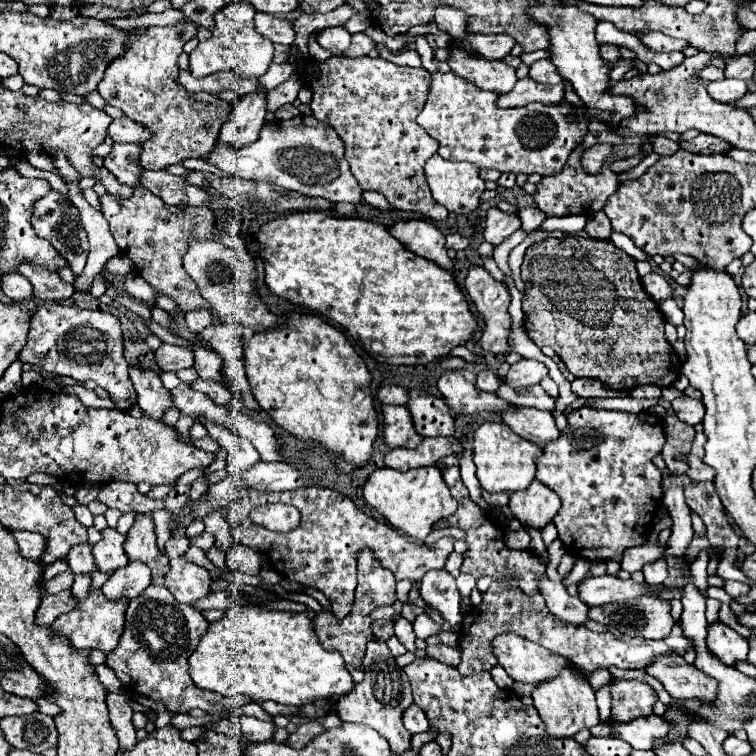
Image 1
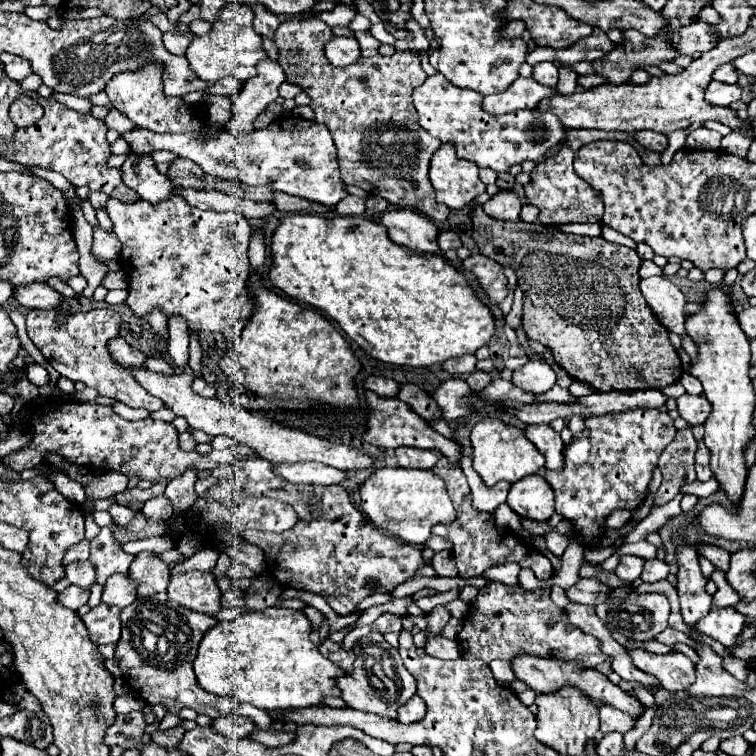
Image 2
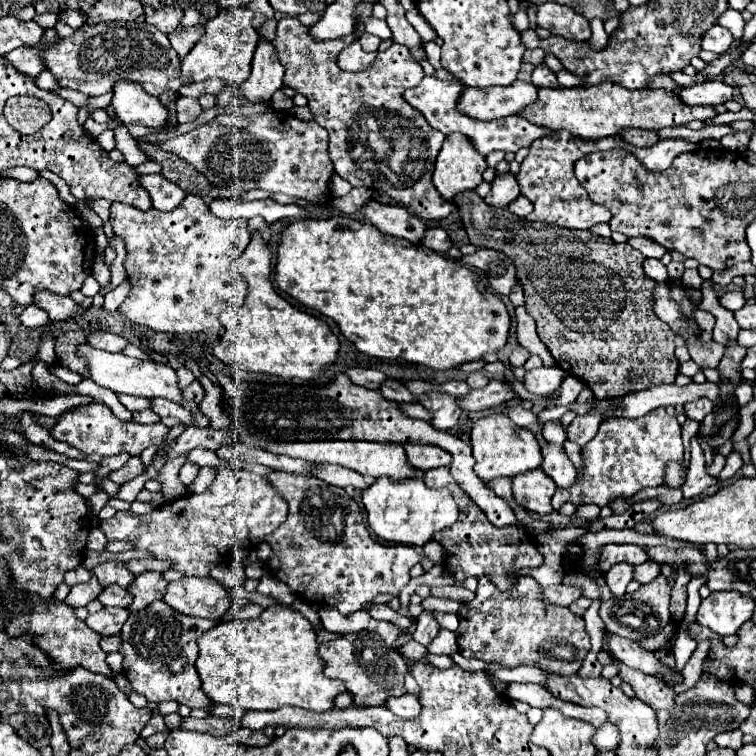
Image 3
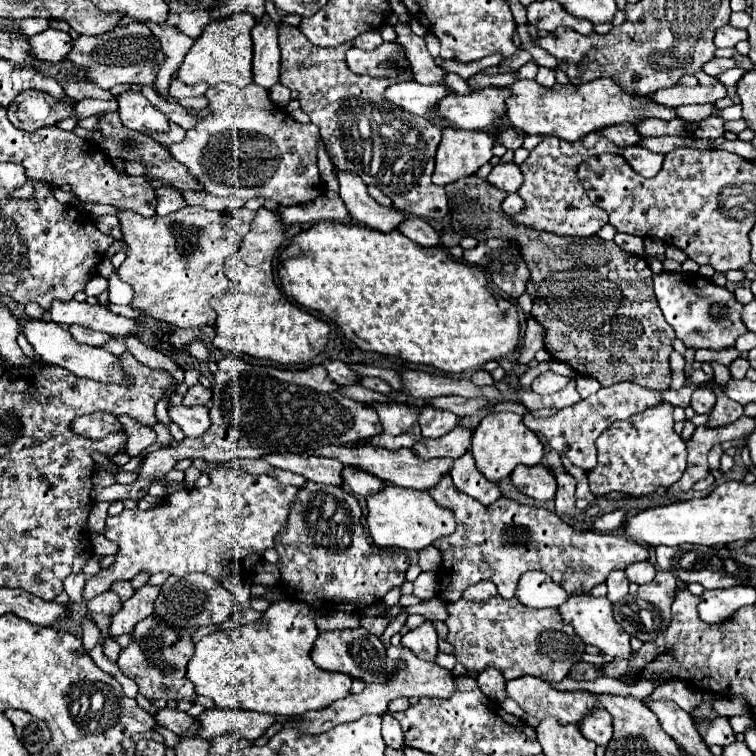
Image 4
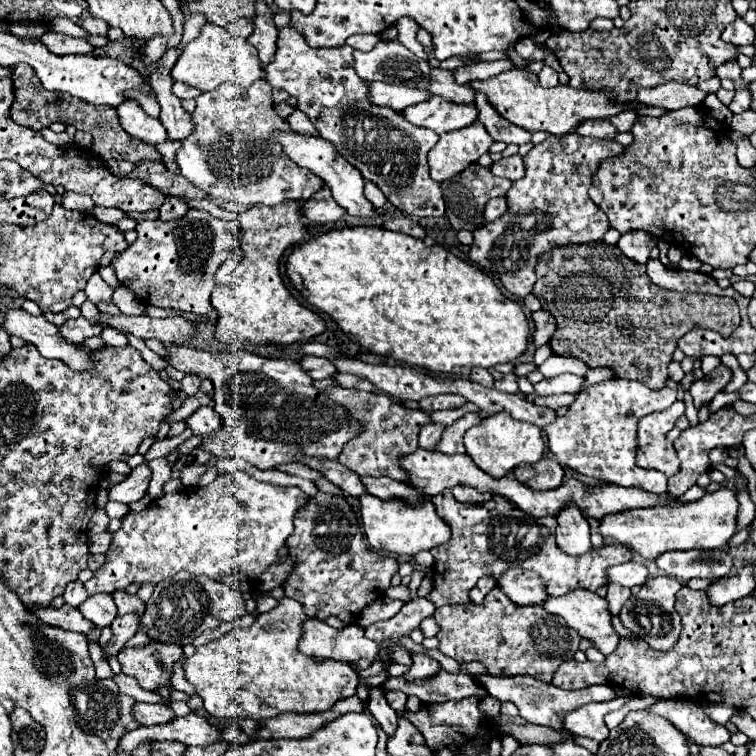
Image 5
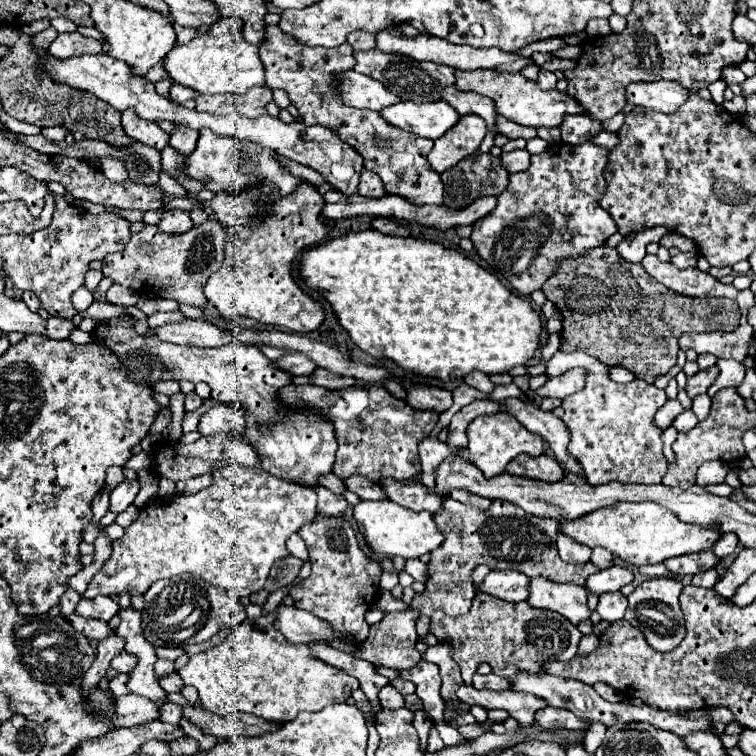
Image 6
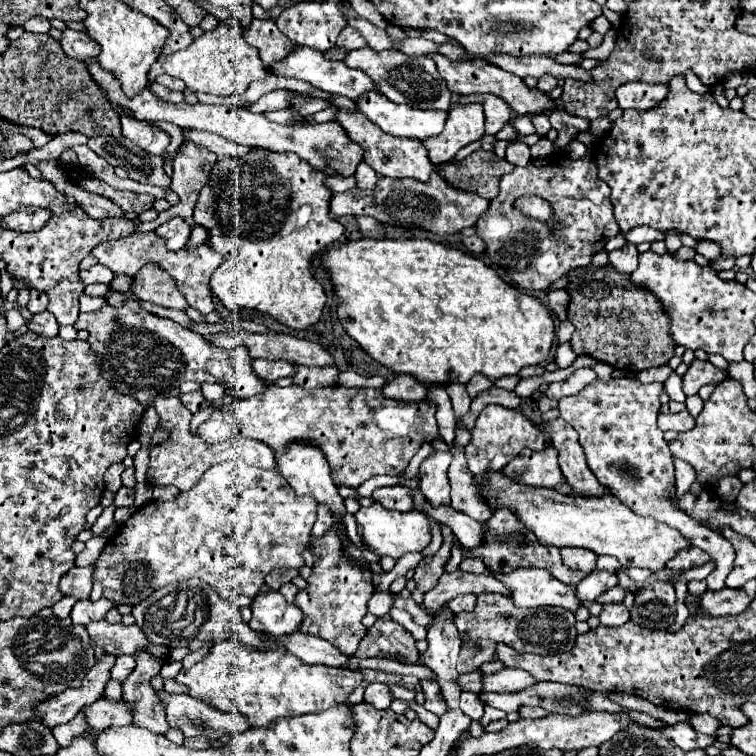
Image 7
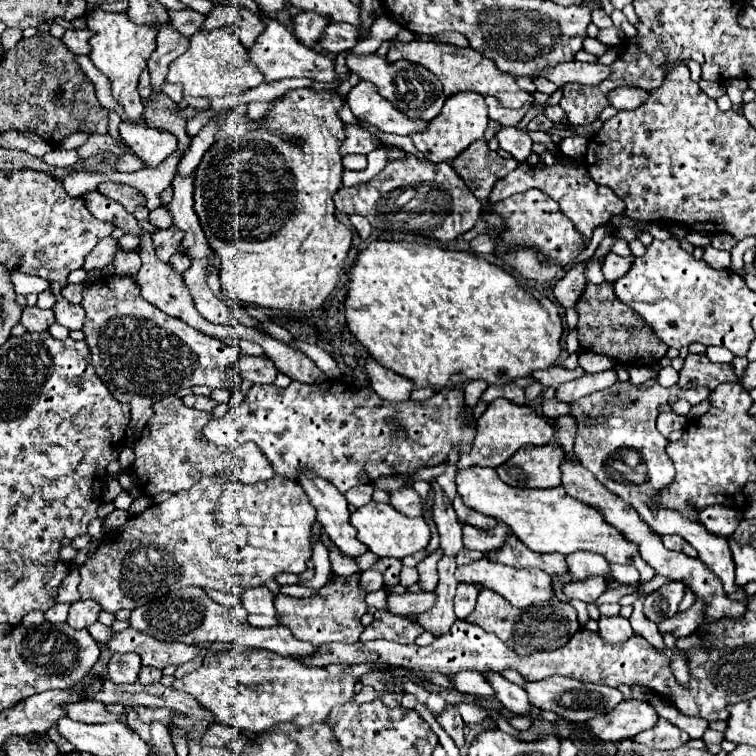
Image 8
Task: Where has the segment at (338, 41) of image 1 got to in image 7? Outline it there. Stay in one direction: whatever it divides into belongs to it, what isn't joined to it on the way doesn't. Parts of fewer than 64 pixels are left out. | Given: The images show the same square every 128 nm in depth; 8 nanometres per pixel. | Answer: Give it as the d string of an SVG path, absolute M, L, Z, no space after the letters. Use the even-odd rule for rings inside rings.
M366 46L360 50L348 52L344 64L368 74L372 82L376 84L376 88L396 104L406 104L410 108L420 108L420 110L450 110L452 106L452 94L446 88L444 80L440 78L436 70L436 64L430 58L422 58L422 56L410 58L402 54L400 50L376 52Z

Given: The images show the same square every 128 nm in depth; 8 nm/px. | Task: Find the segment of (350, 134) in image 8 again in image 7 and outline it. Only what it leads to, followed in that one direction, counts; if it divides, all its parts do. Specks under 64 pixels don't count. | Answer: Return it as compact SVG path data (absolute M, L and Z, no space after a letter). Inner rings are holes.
M98 62L88 64L88 70L92 74L92 78L96 80L96 84L106 90L106 96L112 104L118 104L126 110L130 110L138 120L148 120L148 122L156 122L156 120L166 120L172 122L180 128L192 128L192 130L206 130L206 132L214 132L218 136L224 136L236 144L244 144L244 146L262 146L262 148L270 148L276 152L294 152L298 154L302 160L306 160L310 166L326 172L326 174L340 174L340 176L350 176L356 172L358 162L364 158L364 150L354 142L348 140L348 132L344 132L344 128L340 126L340 122L324 122L324 124L294 124L294 126L282 126L276 122L266 120L262 114L252 114L246 108L234 108L234 106L216 106L216 104L170 104L164 102L160 98L156 98L148 88L144 88L140 92L140 96L134 98L126 98L120 90L118 80L100 68Z

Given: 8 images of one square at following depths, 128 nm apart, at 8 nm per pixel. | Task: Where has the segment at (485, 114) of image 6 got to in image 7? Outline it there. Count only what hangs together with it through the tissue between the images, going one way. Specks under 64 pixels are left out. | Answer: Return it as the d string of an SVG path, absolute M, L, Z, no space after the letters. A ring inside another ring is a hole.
M470 94L458 96L458 102L480 102L486 114L486 134L496 134L514 116L512 108L498 96L492 94Z

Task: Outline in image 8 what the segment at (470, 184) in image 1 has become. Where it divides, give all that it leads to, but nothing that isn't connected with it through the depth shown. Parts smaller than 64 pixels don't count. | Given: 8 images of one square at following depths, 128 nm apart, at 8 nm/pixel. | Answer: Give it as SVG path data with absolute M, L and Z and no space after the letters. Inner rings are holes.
M452 94L446 98L446 104L442 106L442 112L428 122L426 132L414 132L410 134L414 146L426 156L428 162L444 162L450 158L456 158L462 150L466 150L474 140L482 138L488 128L488 112L484 96L480 94Z

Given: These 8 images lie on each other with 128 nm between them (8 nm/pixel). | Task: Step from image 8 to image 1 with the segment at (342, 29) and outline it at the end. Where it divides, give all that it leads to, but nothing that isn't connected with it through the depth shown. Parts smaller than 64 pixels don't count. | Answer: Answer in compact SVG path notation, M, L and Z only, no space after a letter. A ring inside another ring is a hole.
M358 32L358 34L352 36L352 46L350 46L350 50L346 52L346 56L350 56L350 58L368 56L368 52L374 50L374 48L376 48L376 46L374 46L374 40L368 38L368 34Z

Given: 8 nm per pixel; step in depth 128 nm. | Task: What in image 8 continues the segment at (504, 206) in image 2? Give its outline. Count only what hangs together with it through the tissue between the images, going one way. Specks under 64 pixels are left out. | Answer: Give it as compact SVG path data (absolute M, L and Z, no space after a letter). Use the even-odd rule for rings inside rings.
M502 126L496 136L502 150L510 152L518 162L524 162L526 156L532 152L532 140L526 130L518 130L516 126Z

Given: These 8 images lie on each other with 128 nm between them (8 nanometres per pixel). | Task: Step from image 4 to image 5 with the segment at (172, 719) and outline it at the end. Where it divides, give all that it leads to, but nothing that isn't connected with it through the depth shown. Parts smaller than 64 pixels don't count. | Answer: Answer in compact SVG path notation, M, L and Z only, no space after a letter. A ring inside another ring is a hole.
M136 702L132 706L132 714L134 714L134 720L142 726L164 724L174 718L172 708L168 708L164 704L146 704L146 702Z

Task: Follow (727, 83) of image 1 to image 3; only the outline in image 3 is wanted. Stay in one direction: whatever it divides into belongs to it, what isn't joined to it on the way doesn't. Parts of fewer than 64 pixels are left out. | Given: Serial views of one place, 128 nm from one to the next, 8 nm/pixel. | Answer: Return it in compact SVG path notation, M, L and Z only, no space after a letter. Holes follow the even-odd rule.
M710 80L704 84L682 88L682 92L680 92L680 100L688 106L696 106L696 104L716 106L716 104L724 104L726 100L732 100L732 98L734 98L734 90L728 84L724 84L722 80Z

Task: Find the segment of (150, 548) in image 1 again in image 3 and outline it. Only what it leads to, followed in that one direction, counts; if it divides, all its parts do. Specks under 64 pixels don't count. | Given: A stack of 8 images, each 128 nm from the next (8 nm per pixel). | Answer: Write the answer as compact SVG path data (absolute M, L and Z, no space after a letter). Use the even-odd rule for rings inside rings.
M144 572L134 578L134 582L128 586L128 592L134 596L132 604L128 606L128 612L138 612L140 608L146 608L148 604L160 600L166 592L166 586L168 582L162 580L158 572Z

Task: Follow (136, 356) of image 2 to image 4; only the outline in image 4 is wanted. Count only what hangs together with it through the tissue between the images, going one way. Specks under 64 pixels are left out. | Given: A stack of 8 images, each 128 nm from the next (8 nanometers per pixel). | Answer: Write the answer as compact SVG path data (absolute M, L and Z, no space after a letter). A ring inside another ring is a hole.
M72 324L72 328L68 328L70 334L80 342L80 344L88 344L88 346L102 346L104 342L108 342L112 336L104 334L104 332L96 332L90 328L84 328L80 324Z

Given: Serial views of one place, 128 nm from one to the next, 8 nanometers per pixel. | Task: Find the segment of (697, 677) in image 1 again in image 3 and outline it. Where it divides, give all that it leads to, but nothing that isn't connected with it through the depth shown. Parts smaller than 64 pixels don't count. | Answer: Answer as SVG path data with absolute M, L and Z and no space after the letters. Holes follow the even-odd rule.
M608 634L606 636L606 646L608 646L610 654L616 660L620 660L622 664L626 664L626 666L632 666L636 670L642 670L644 674L660 674L660 676L664 676L664 680L682 682L680 674L676 674L672 668L666 668L652 652L644 650L634 640L622 638L618 634Z

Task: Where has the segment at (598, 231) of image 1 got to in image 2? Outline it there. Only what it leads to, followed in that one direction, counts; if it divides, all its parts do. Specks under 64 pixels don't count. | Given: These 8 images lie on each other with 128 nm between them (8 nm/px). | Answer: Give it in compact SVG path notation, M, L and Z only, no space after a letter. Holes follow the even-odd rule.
M602 224L602 238L608 240L608 242L612 242L612 244L622 244L622 246L630 246L630 248L634 248L634 244L636 244L634 240L624 238L620 232L616 232L616 230L612 230L612 228L608 228L604 224Z

